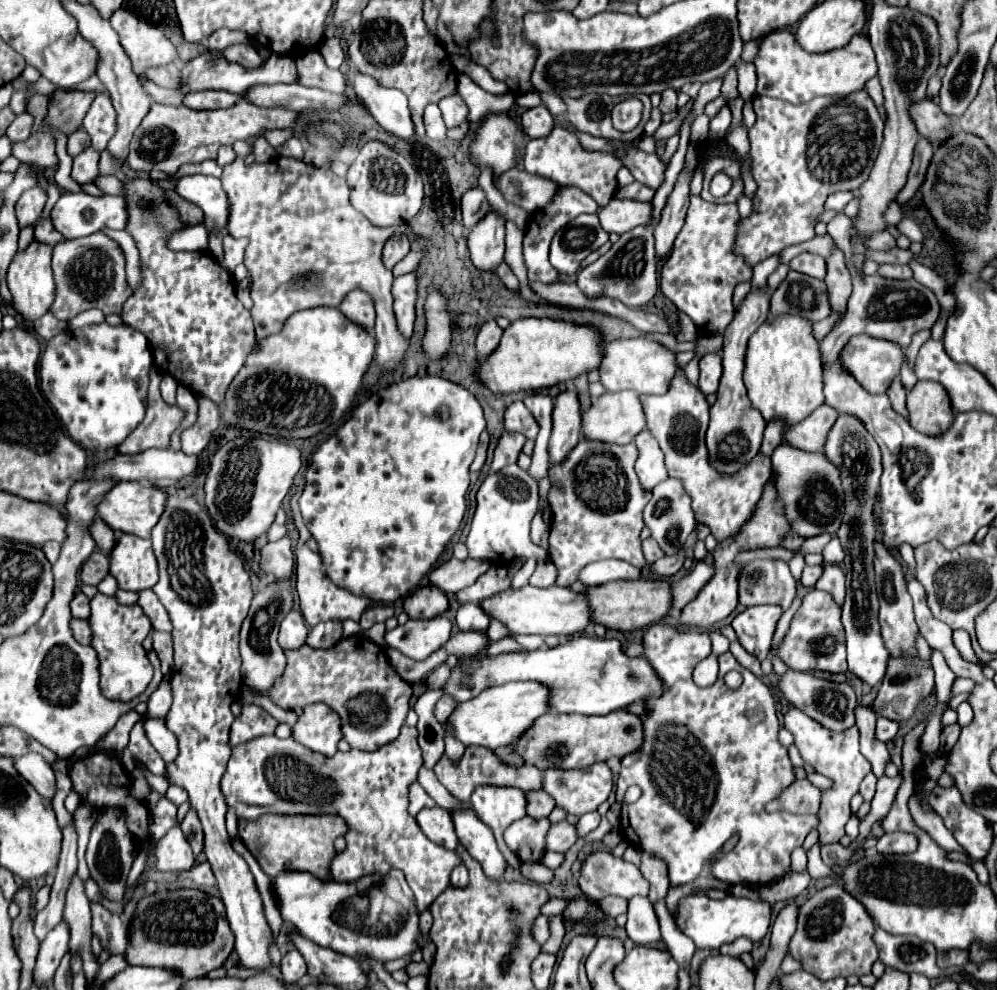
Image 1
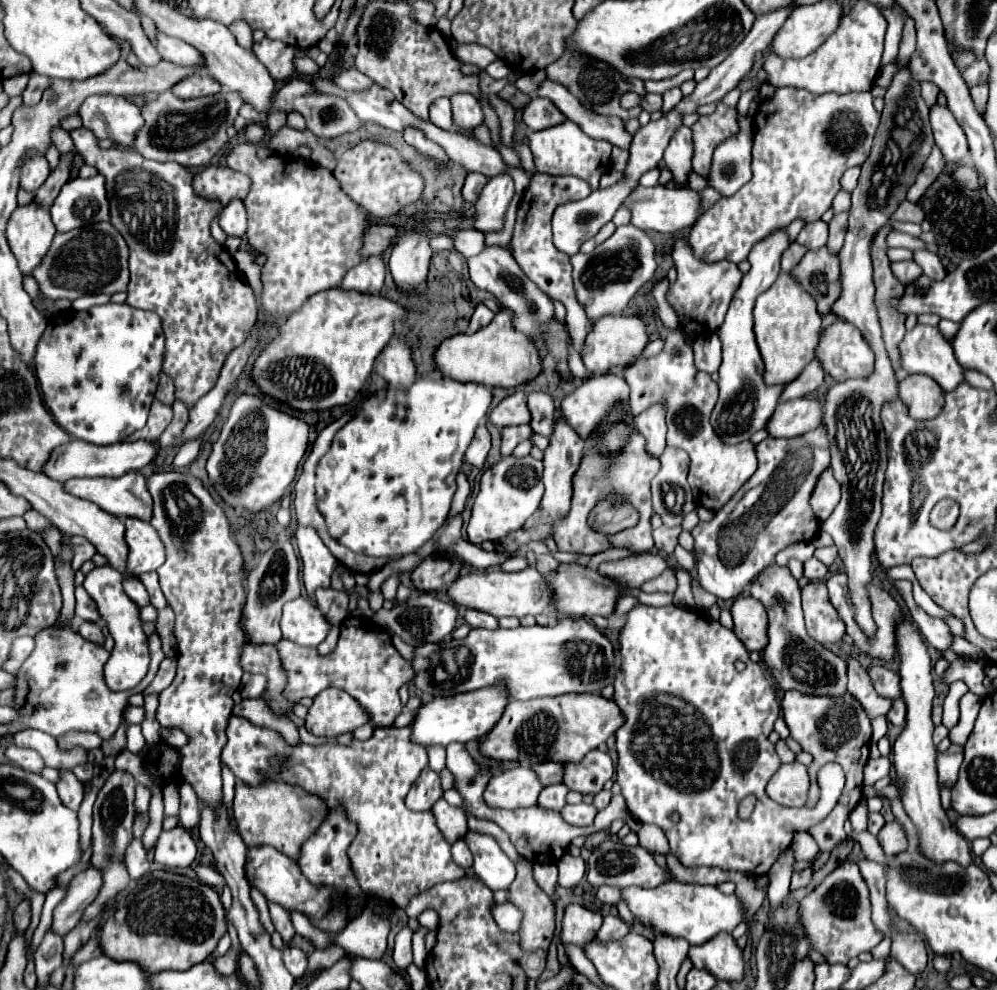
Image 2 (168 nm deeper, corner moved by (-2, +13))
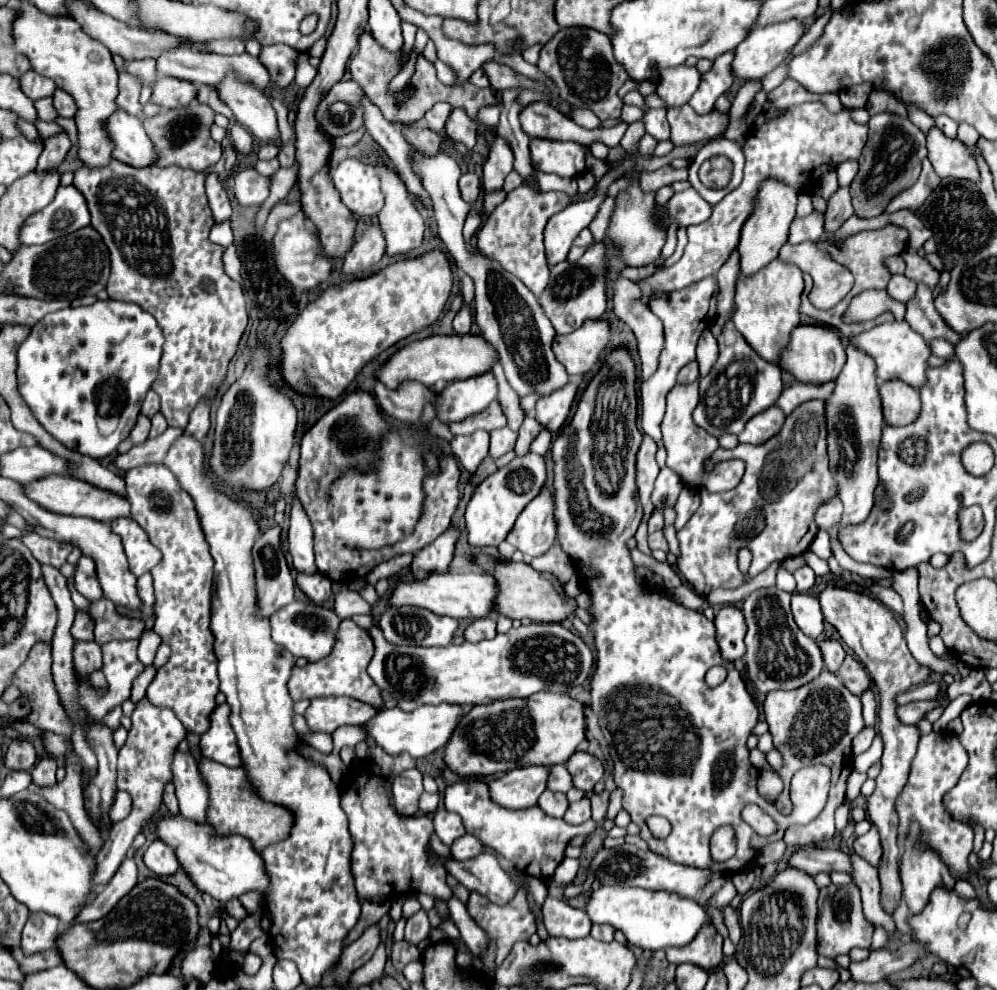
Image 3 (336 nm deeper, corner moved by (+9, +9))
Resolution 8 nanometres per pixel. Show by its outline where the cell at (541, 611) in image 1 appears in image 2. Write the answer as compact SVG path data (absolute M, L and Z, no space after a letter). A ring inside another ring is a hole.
M527 567L519 573L505 573L501 569L495 571L469 571L467 575L457 577L447 587L447 597L467 609L477 609L491 613L495 617L525 617L525 615L539 615L543 609L553 605L551 593L543 581L543 575L539 575L537 569Z

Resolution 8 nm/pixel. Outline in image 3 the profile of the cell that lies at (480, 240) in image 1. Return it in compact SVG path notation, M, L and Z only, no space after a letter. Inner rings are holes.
M496 137L496 141L490 147L488 161L484 163L484 175L482 175L484 193L502 189L506 175L512 171L512 161L514 161L514 157L510 153L510 147L506 145L506 141Z

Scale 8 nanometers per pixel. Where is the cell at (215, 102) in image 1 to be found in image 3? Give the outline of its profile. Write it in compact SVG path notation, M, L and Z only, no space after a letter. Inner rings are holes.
M164 75L164 77L158 77L158 81L154 83L152 103L160 105L162 109L178 109L194 101L196 95L198 95L198 89L192 83Z

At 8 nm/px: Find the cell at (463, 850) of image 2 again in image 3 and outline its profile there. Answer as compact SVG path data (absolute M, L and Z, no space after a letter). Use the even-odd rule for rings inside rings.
M462 835L458 837L452 847L452 859L458 859L458 861L466 861L466 859L472 859L476 855L480 855L484 849L482 849L482 843L470 835Z

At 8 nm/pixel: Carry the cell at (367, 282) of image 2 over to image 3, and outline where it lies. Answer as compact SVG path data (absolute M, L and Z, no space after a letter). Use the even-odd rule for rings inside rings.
M368 227L362 237L356 239L356 243L352 245L350 253L344 257L344 265L342 265L342 273L348 277L356 277L366 273L372 265L376 265L382 255L386 251L386 243L384 243L384 235L380 227Z

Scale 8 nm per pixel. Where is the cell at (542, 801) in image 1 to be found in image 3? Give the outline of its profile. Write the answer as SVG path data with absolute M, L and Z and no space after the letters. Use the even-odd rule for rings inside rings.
M544 791L538 799L538 807L550 815L550 817L562 817L568 809L568 801L564 793L552 793L552 791Z

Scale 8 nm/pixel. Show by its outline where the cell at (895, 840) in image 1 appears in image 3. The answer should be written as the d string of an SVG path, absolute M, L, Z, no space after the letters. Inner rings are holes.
M872 825L872 829L870 829L866 835L858 837L858 839L854 841L854 851L856 851L860 857L864 857L870 865L878 867L878 863L880 863L880 859L882 859L882 845L880 845L878 829L876 829L874 825Z

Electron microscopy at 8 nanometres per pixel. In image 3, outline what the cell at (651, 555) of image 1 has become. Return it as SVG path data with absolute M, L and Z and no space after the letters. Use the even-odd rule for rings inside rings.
M656 531L656 533L650 533L648 535L648 545L650 549L662 549L668 553L668 543L666 543L666 537L664 537L664 531Z

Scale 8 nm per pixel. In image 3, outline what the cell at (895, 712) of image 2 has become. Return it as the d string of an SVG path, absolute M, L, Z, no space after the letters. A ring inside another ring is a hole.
M932 699L932 701L914 701L914 703L908 703L908 705L902 705L896 709L896 715L898 715L898 721L904 723L904 725L916 725L926 711L930 711L932 707L936 707L938 703Z

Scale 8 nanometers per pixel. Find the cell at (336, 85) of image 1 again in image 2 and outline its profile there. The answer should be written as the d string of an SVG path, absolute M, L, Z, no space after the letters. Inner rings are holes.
M347 69L343 73L337 73L333 79L335 85L339 85L343 91L367 91L371 85L375 85L373 79L361 75L357 69Z

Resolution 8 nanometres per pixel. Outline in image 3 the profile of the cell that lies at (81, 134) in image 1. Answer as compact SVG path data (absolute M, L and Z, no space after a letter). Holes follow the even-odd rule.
M52 97L40 99L38 103L34 103L34 107L36 107L36 111L38 111L42 121L56 121L58 119L58 113L56 113L56 109L52 105Z

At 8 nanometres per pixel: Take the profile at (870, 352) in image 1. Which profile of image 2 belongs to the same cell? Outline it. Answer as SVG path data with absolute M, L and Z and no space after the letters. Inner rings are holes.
M841 319L823 327L815 359L821 359L821 369L833 381L867 377L873 371L873 351L857 327Z

